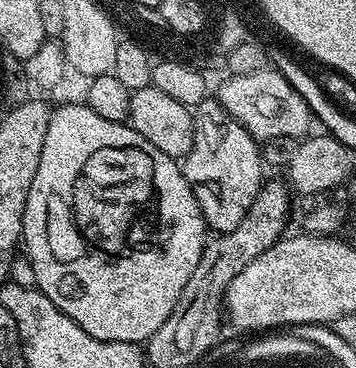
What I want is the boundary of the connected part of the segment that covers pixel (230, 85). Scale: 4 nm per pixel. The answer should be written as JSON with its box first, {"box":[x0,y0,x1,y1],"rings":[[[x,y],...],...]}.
{"box":[215,69,315,141],"rings":[[[276,69],[246,75],[229,75],[226,80],[215,92],[216,98],[227,109],[227,113],[235,117],[235,121],[242,123],[253,134],[254,139],[264,141],[271,137],[290,135],[303,140],[310,134],[309,126],[314,125],[315,118],[307,101]]]}

